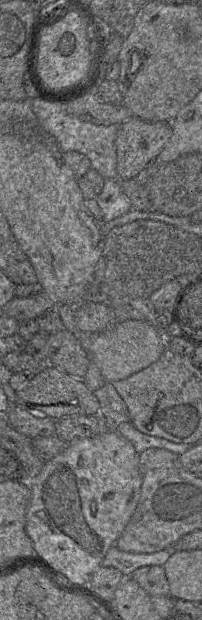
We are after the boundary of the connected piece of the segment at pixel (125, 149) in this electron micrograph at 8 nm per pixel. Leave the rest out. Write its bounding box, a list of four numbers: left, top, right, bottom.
[115,116,172,180]

